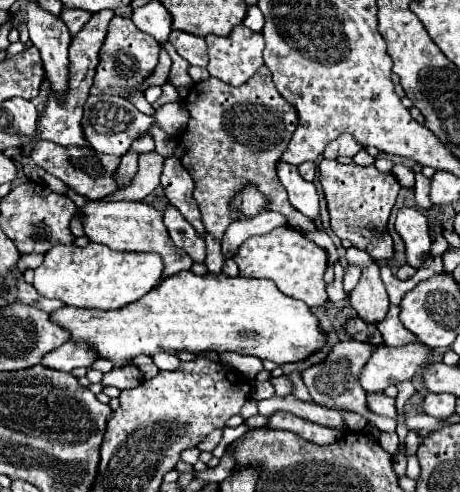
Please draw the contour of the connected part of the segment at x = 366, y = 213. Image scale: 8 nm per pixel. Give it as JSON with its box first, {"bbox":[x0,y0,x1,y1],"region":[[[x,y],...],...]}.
{"bbox":[318,160,400,260],"region":[[[322,160],[318,164],[320,184],[326,194],[330,228],[338,238],[346,238],[358,250],[368,252],[374,260],[388,260],[394,252],[392,238],[386,230],[390,210],[400,192],[400,184],[392,174],[380,174],[374,166],[340,164],[336,160]]]}

